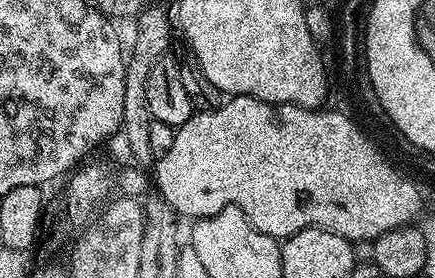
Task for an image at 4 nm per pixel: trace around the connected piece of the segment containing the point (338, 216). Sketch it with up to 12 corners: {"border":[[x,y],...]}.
{"border":[[234,95],[174,130],[156,194],[278,241],[419,215],[341,111]]}

